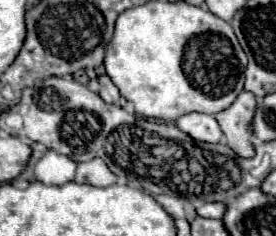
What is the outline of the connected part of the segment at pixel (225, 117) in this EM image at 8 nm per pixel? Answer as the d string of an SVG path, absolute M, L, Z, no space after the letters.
M243 90L229 108L215 114L215 120L219 122L219 126L225 134L227 146L245 158L255 154L253 144L251 144L251 130L249 130L249 124L251 124L253 112L255 112L255 104L257 104L255 96L251 96L251 92L247 92L247 90Z

